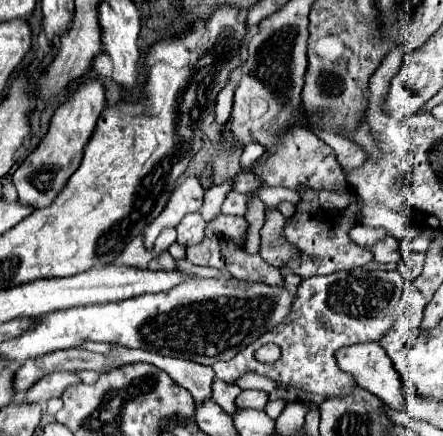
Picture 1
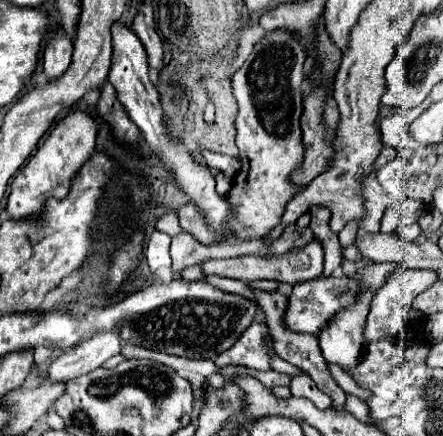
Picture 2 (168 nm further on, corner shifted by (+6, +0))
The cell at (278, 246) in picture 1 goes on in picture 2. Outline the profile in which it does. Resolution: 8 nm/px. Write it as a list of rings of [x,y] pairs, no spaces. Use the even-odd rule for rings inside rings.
[[[312,239],[308,245],[300,249],[290,249],[284,255],[242,255],[236,259],[208,259],[202,263],[206,275],[222,275],[242,281],[256,281],[256,279],[274,279],[280,283],[302,283],[308,279],[316,279],[322,275],[324,267],[324,249],[318,239]]]

